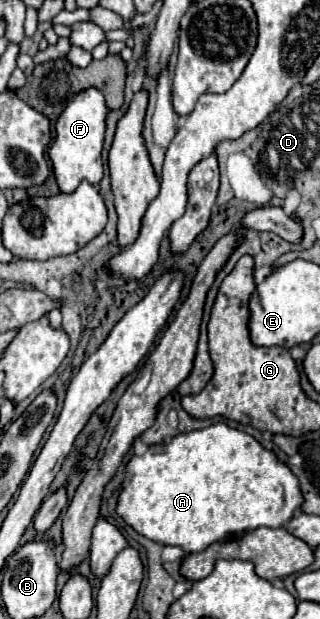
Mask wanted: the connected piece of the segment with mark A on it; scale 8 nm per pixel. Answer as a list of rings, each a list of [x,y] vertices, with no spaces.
[[[217,422],[209,428],[179,434],[167,444],[149,446],[143,456],[133,456],[127,464],[131,482],[117,500],[117,514],[141,536],[163,546],[179,546],[187,554],[203,552],[213,542],[251,532],[257,528],[285,526],[303,504],[297,476],[271,450],[265,450],[253,436]]]

